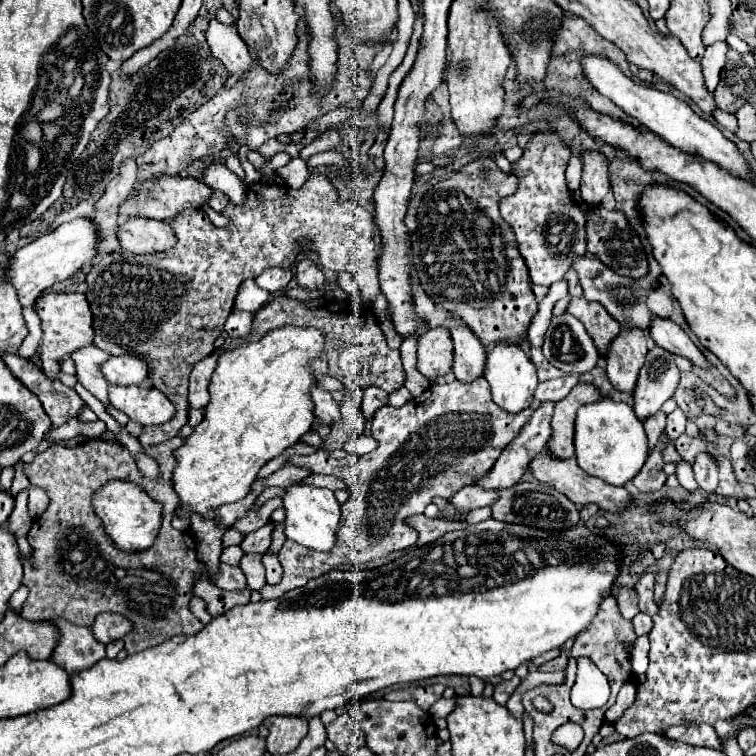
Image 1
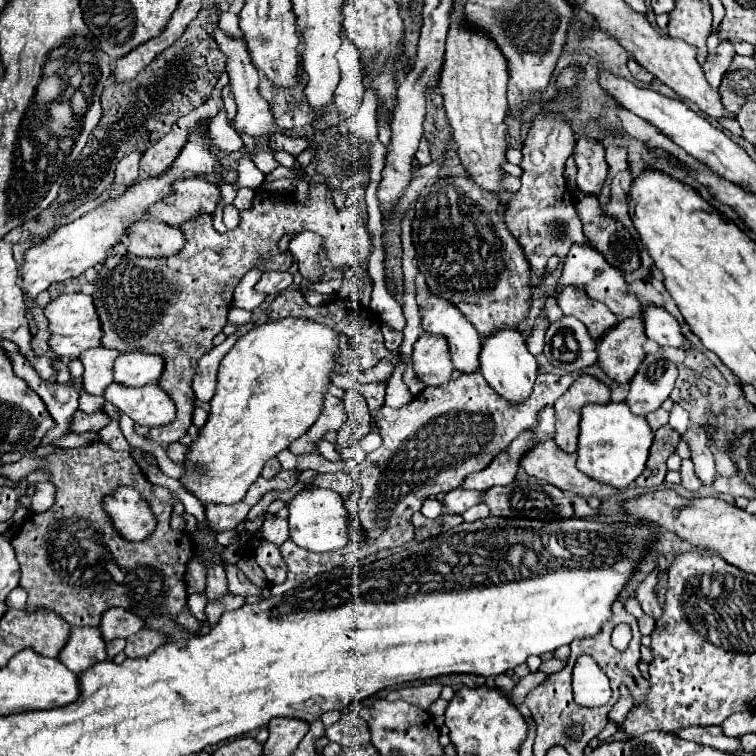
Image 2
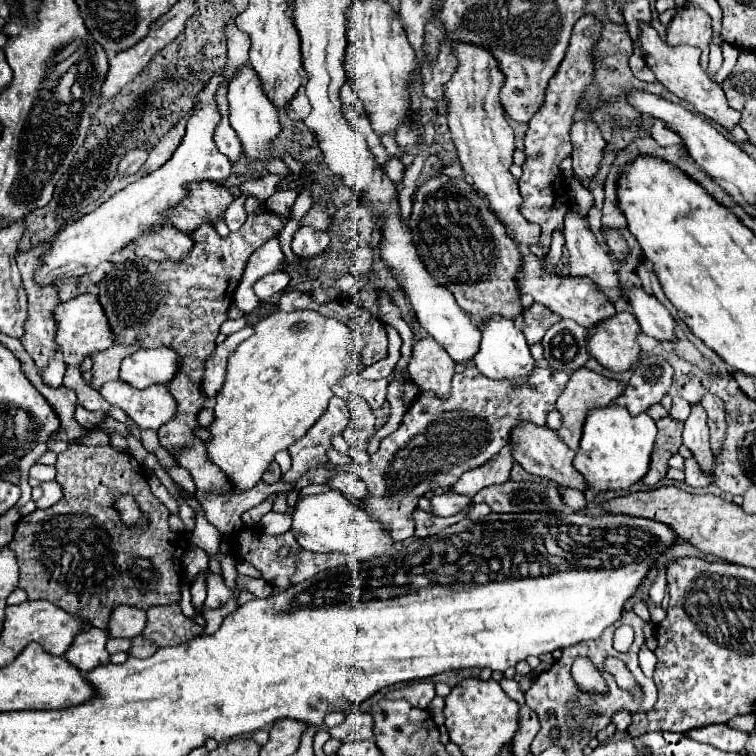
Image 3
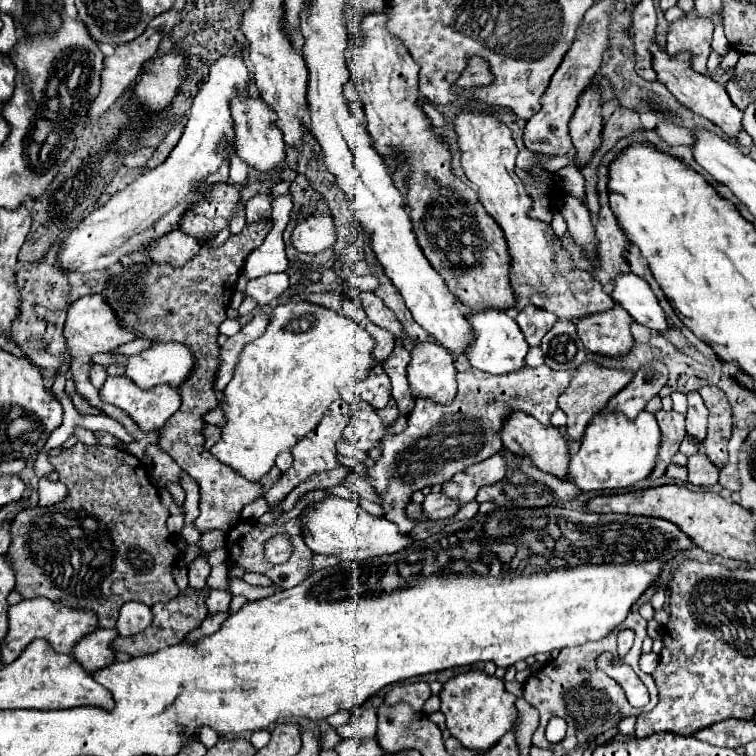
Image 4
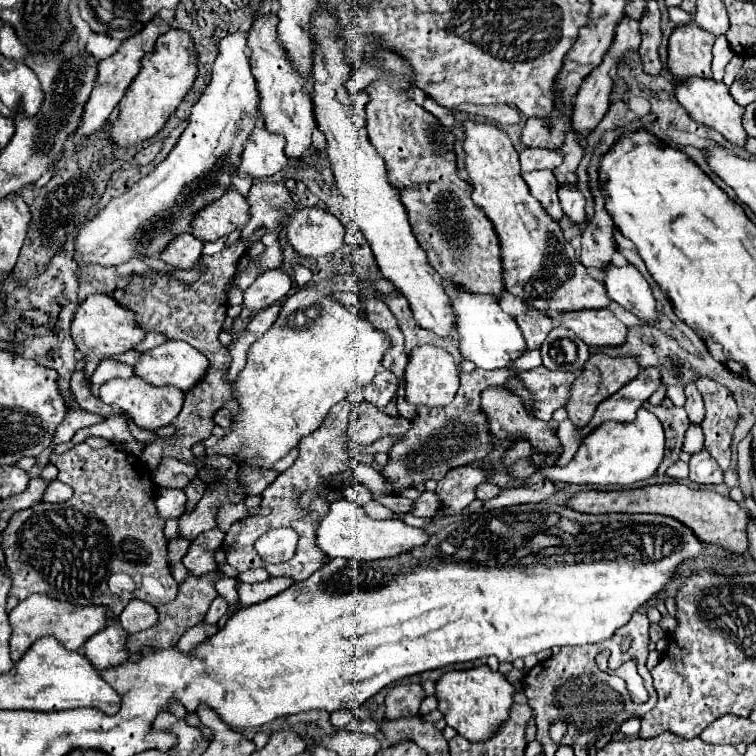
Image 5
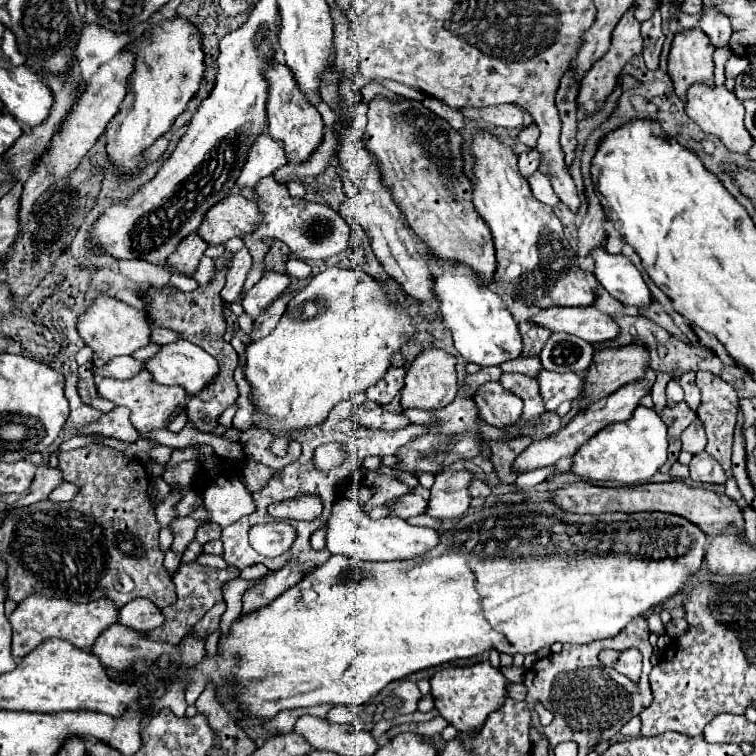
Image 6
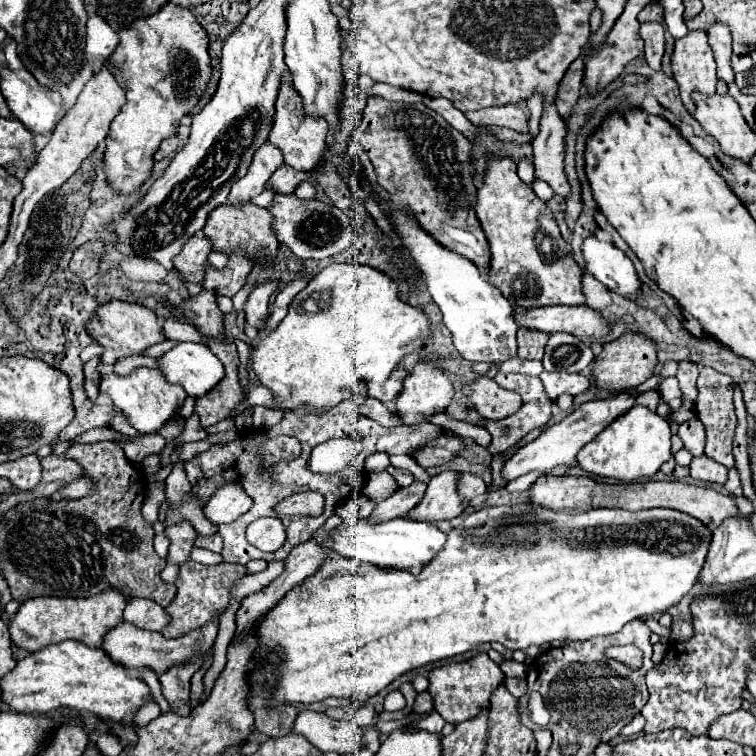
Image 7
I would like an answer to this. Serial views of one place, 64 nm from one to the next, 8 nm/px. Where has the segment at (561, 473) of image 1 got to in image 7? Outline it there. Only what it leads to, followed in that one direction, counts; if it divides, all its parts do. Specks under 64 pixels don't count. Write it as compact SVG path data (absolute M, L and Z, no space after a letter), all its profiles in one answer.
M478 376L474 382L462 384L462 394L482 418L490 420L506 418L520 408L520 396L516 392L500 388L488 376Z

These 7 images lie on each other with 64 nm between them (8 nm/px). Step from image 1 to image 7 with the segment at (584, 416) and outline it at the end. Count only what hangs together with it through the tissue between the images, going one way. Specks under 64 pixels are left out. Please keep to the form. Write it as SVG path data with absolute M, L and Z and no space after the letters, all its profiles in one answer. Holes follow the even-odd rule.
M632 406L578 452L578 464L590 474L608 476L622 482L636 482L642 476L650 478L664 462L672 458L670 436L668 422L656 412L650 412L646 406ZM530 472L530 474L526 474L526 476L520 476L520 478L512 480L512 482L508 482L508 484L506 484L506 490L508 490L510 494L514 494L514 492L524 492L524 490L528 490L528 488L532 486L532 480L536 480L538 476L542 476L542 474Z

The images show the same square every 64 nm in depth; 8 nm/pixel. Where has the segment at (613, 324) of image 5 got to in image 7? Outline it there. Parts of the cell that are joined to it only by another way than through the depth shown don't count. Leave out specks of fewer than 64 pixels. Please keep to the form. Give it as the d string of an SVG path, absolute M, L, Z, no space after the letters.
M590 306L556 308L516 308L514 320L522 328L540 332L568 332L578 338L602 338L608 334L608 322Z

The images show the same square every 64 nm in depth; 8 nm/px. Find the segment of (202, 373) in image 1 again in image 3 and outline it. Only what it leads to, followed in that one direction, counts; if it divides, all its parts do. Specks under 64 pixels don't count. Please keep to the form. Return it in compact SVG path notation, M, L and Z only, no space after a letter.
M250 324L250 326L244 326L242 330L238 330L236 334L232 334L232 336L228 336L218 348L216 348L216 352L208 358L208 362L206 362L206 372L204 372L204 382L202 382L202 386L204 386L204 392L206 392L206 396L208 398L214 398L218 392L220 392L220 388L222 388L222 384L224 384L224 380L226 380L226 362L228 362L228 356L230 356L230 352L232 350L236 350L246 338L250 338L254 334L254 326Z

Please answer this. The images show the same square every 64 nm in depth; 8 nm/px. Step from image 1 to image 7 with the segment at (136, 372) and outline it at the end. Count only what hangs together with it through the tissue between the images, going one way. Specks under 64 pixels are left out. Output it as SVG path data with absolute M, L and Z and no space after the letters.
M180 342L158 360L168 382L184 386L188 396L194 398L204 396L224 378L224 364L206 344Z

